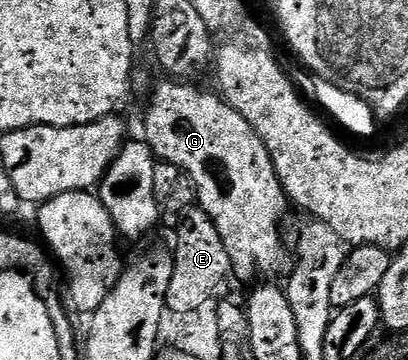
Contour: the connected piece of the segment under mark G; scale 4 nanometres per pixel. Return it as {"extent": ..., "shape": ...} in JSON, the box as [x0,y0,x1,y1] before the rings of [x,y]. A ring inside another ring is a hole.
{"extent":[143,79,289,279],"shape":[[[163,79],[167,81],[161,82],[156,88],[152,88],[150,92],[149,105],[145,113],[145,134],[143,134],[144,141],[150,146],[151,152],[155,154],[159,161],[169,162],[171,165],[176,166],[186,176],[189,175],[193,184],[192,188],[195,194],[196,202],[198,206],[203,209],[212,219],[214,226],[217,227],[217,233],[221,237],[221,241],[225,244],[225,249],[229,254],[231,263],[231,270],[234,276],[238,276],[241,279],[251,278],[255,272],[259,273],[279,273],[283,268],[288,268],[289,261],[287,263],[287,253],[283,250],[283,241],[279,238],[279,224],[283,221],[283,216],[286,215],[287,209],[289,210],[289,202],[287,200],[287,194],[283,192],[283,185],[279,182],[279,177],[275,173],[273,167],[272,157],[269,155],[268,148],[265,147],[264,141],[253,126],[249,123],[243,115],[241,115],[235,108],[228,104],[222,96],[215,94],[214,92],[207,93],[205,91],[199,91],[197,88],[191,86],[191,83],[185,81],[178,81],[175,79]]]}

